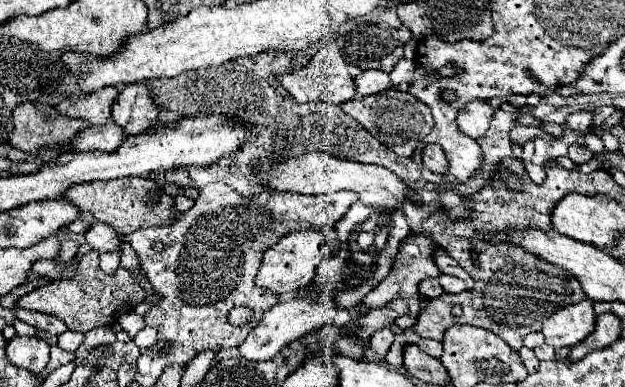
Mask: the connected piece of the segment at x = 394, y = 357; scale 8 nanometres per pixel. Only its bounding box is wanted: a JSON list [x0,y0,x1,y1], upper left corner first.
[385,322,407,367]

